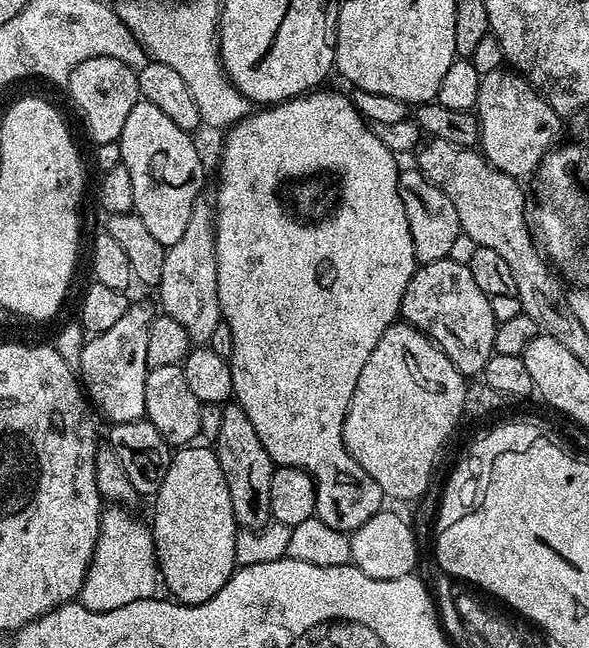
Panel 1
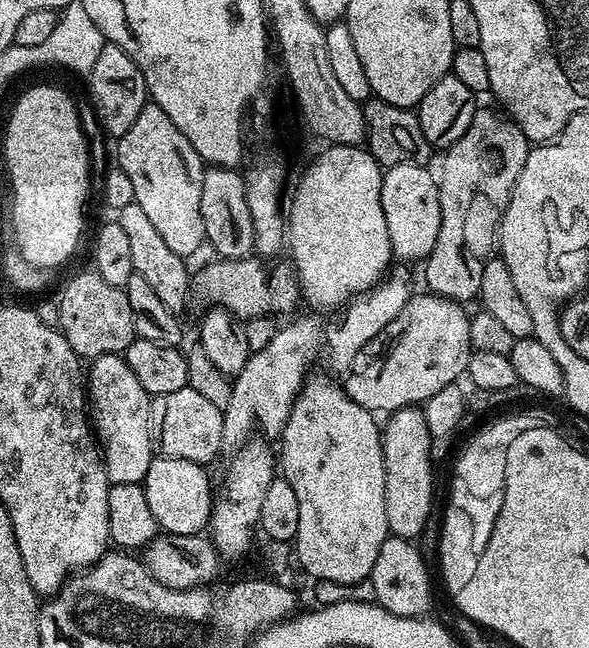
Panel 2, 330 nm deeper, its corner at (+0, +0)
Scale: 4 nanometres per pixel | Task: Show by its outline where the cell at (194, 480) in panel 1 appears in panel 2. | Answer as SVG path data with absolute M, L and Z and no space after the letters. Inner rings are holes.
M157 455L150 462L150 470L146 470L143 490L146 502L150 502L150 514L154 514L157 525L165 533L177 536L178 534L201 535L207 529L208 520L212 517L212 501L214 499L214 484L208 481L209 469L203 464L186 462L182 458L170 458Z

